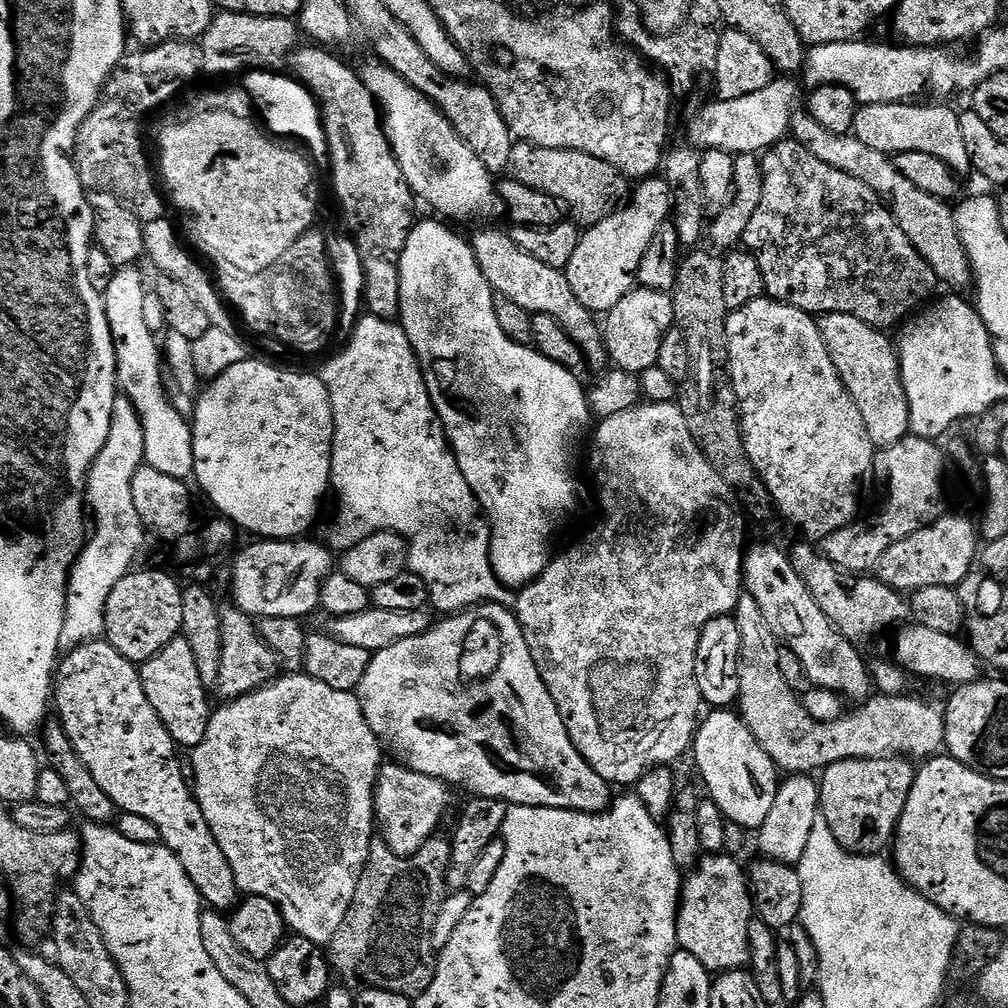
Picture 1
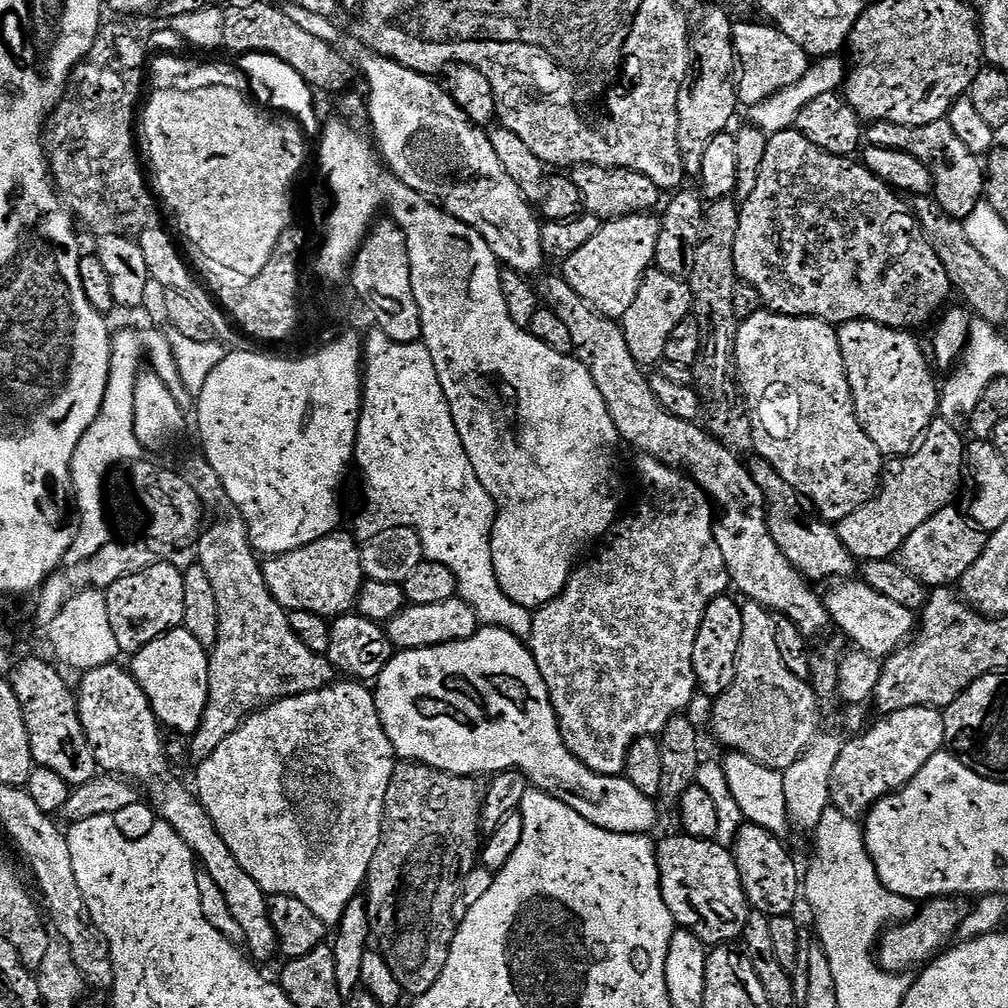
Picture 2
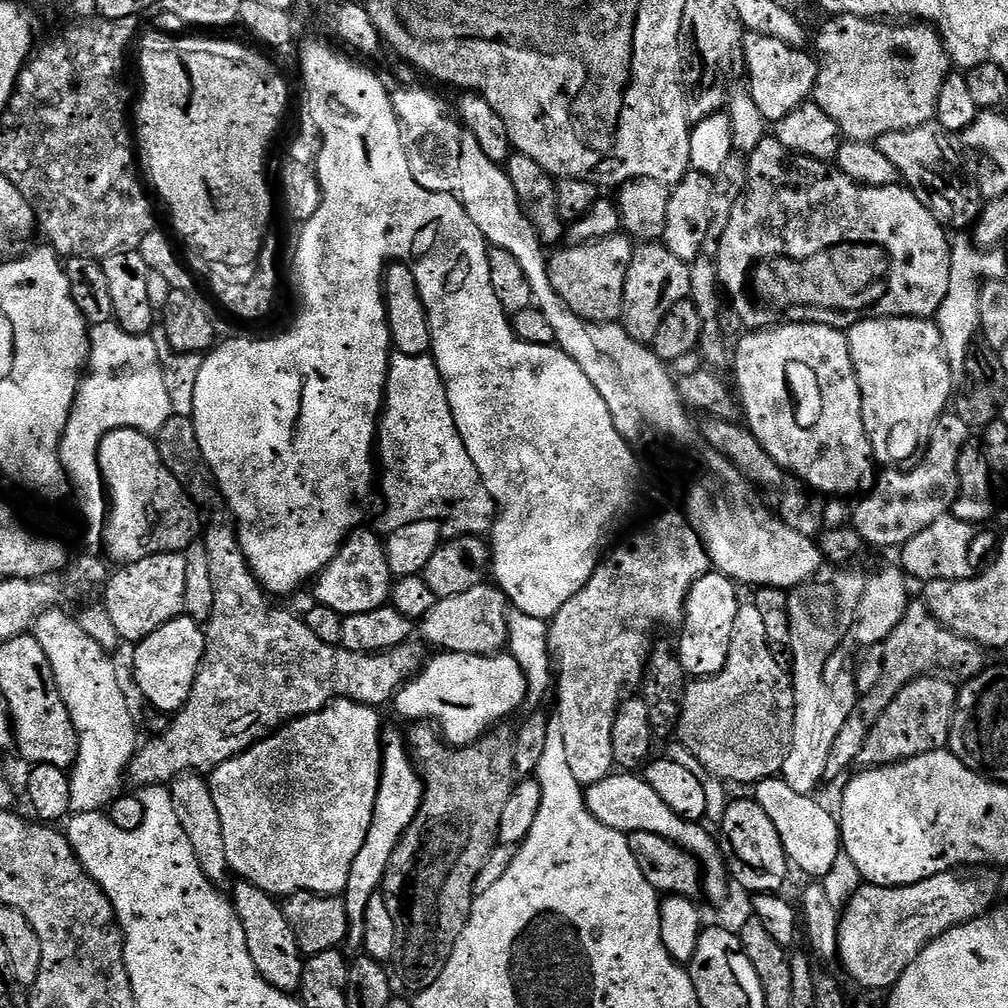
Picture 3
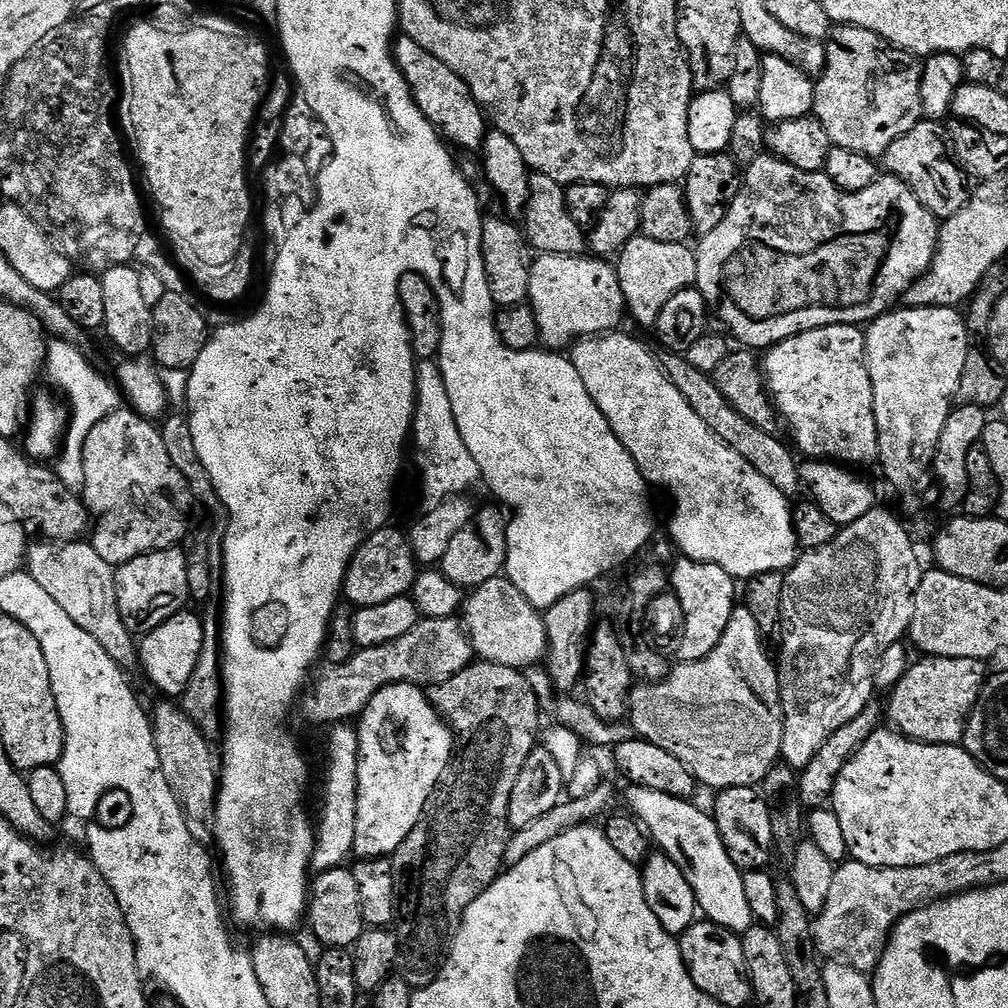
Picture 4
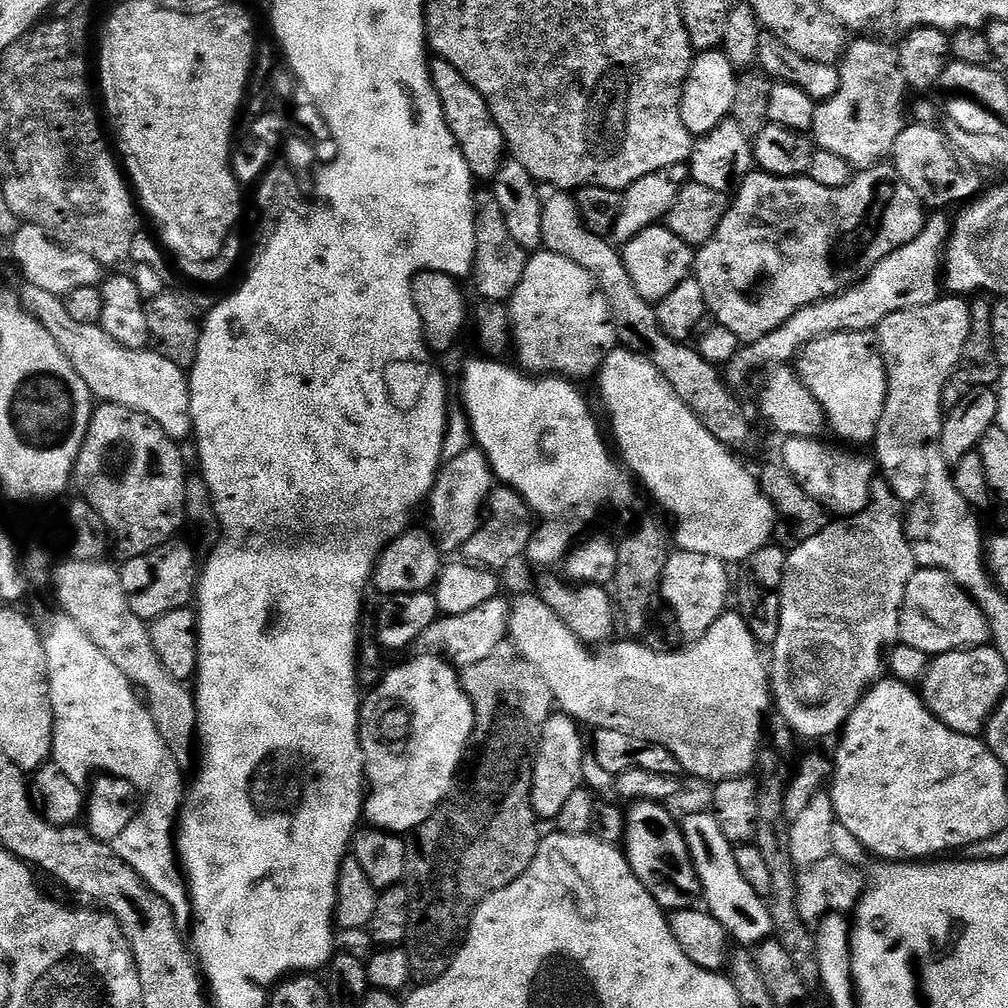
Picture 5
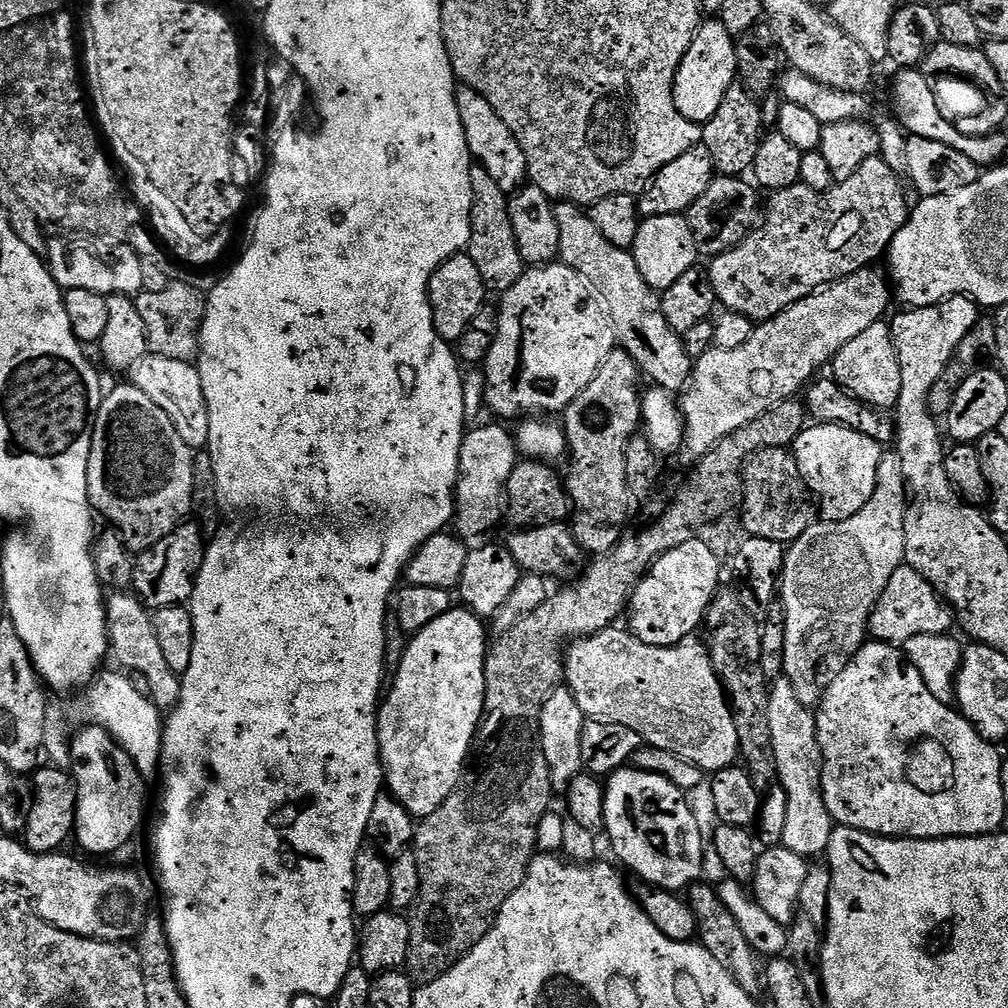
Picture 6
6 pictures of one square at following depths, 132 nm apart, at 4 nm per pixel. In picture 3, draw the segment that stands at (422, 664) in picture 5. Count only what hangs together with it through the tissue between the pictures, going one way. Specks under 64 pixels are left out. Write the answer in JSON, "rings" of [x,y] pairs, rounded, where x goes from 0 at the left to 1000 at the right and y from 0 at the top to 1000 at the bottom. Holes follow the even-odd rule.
{"rings":[[[382,725],[379,730],[377,779],[371,800],[371,812],[367,815],[367,827],[363,827],[363,835],[359,835],[359,843],[355,843],[355,851],[351,851],[351,859],[347,859],[347,871],[339,886],[345,908],[344,939],[356,941],[360,938],[363,899],[367,899],[367,891],[371,891],[378,884],[381,868],[387,859],[387,851],[411,815],[420,795],[421,776],[407,749],[402,727]]]}

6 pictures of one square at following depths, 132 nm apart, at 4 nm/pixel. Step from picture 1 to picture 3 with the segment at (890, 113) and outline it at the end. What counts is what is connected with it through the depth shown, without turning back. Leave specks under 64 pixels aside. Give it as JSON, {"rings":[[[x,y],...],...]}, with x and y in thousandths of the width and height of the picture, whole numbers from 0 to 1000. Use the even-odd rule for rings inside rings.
{"rings":[[[926,121],[904,127],[902,131],[875,133],[867,142],[887,161],[894,180],[920,204],[930,220],[944,228],[960,228],[972,217],[974,197],[971,185],[956,164],[955,153],[944,139],[947,139],[945,132]]]}

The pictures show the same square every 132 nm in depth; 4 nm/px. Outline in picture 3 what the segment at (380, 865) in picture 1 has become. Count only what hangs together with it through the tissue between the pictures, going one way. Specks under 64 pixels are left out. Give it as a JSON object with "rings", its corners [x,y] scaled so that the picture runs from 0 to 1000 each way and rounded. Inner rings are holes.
{"rings":[[[428,721],[414,722],[417,722],[414,726],[404,727],[403,734],[410,755],[415,756],[419,763],[421,795],[387,851],[387,859],[379,876],[379,888],[393,920],[391,957],[397,963],[398,974],[410,980],[410,985],[416,986],[431,975],[435,966],[438,966],[450,942],[450,935],[454,935],[462,919],[470,892],[471,873],[494,838],[498,804],[502,804],[502,796],[506,796],[506,788],[514,777],[514,771],[510,760],[510,730],[507,725],[488,724],[469,738],[445,740],[438,736]]]}

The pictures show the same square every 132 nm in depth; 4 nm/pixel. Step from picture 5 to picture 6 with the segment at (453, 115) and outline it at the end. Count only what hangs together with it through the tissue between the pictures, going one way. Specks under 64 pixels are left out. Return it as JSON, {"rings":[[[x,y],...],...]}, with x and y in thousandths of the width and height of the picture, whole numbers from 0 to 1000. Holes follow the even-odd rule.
{"rings":[[[453,86],[452,100],[454,113],[458,117],[458,129],[462,129],[462,145],[466,149],[469,160],[479,165],[486,173],[486,177],[490,177],[490,181],[498,185],[500,190],[505,192],[515,190],[524,179],[524,162],[522,153],[518,145],[514,145],[514,137],[508,132],[506,125],[502,125],[502,121],[494,117],[490,105],[486,105],[486,101],[482,101],[482,97],[474,93],[474,89]]]}

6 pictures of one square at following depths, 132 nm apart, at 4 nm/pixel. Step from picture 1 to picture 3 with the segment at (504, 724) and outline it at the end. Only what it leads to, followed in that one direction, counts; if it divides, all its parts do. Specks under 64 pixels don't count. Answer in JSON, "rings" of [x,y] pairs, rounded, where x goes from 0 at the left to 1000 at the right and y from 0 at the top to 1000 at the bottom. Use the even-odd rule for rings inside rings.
{"rings":[[[438,646],[392,688],[391,699],[394,708],[405,714],[437,718],[436,725],[445,739],[459,740],[491,723],[495,714],[514,705],[523,694],[522,671],[507,649],[475,651]],[[608,768],[602,770],[597,776],[585,778],[579,782],[579,799],[601,819],[617,826],[644,825],[653,827],[665,835],[669,835],[675,841],[680,841],[682,845],[690,851],[696,862],[696,885],[703,889],[708,896],[714,897],[722,889],[722,877],[724,878],[724,868],[722,858],[715,845],[715,839],[711,830],[698,825],[698,817],[688,813],[678,813],[676,810],[671,810],[649,784],[634,769],[631,768]]]}

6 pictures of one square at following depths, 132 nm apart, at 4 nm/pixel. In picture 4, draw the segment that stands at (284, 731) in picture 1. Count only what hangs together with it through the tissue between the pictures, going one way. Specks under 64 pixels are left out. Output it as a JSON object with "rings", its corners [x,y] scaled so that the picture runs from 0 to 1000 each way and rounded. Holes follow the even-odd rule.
{"rings":[[[333,720],[328,723],[329,731],[325,734],[325,771],[321,774],[321,799],[315,810],[315,828],[313,846],[310,849],[309,860],[314,866],[328,861],[336,861],[342,856],[344,849],[350,848],[351,829],[355,815],[355,756],[357,755],[357,737],[353,731],[353,722],[349,720]]]}

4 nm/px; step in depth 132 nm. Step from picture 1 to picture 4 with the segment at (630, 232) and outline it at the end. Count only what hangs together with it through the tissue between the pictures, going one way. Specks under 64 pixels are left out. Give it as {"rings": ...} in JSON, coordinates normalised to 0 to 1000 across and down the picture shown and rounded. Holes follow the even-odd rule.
{"rings":[[[586,252],[533,253],[526,268],[523,301],[530,308],[530,315],[534,315],[536,341],[544,347],[560,347],[573,337],[606,330],[616,324],[615,316],[621,313],[610,265],[602,257]]]}

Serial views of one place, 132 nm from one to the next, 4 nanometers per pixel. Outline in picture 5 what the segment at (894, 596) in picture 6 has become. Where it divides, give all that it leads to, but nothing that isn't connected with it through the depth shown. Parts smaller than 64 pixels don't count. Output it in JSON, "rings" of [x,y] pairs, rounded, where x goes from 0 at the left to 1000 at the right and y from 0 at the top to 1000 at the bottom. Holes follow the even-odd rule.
{"rings":[[[913,563],[903,573],[893,606],[892,638],[907,641],[907,645],[915,645],[922,653],[928,653],[936,647],[977,642],[983,633],[976,606],[964,596],[960,586],[949,581],[939,569],[926,563]]]}

